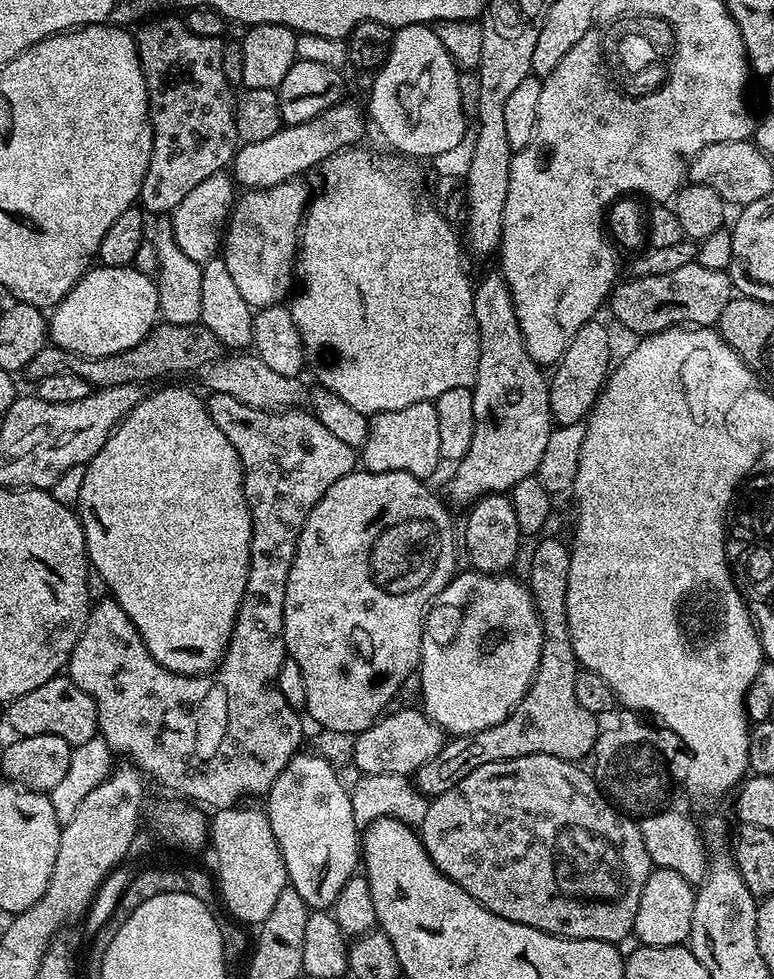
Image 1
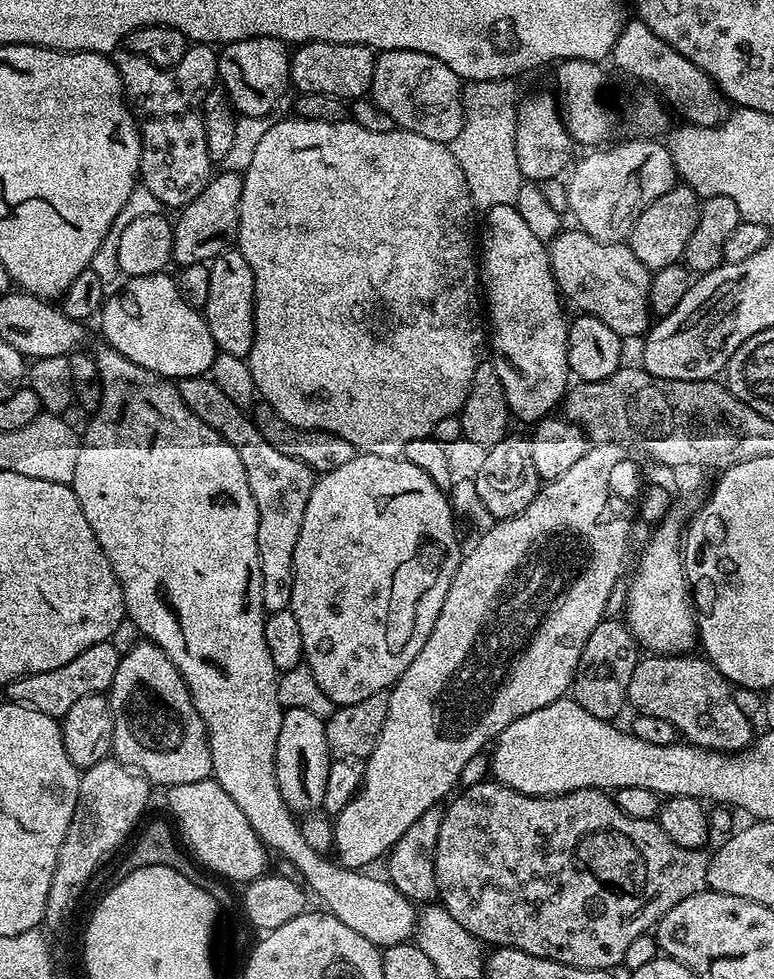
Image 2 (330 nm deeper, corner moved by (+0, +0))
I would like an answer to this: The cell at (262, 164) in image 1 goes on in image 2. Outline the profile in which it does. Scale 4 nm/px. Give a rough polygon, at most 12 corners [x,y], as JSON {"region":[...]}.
{"region":[[217,171],[172,225],[177,265],[235,241],[244,177]]}

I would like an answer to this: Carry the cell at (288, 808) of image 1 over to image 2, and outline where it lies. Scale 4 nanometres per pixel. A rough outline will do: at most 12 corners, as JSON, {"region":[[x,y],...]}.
{"region":[[287,709],[276,785],[296,814],[323,805],[333,757],[325,721]]}

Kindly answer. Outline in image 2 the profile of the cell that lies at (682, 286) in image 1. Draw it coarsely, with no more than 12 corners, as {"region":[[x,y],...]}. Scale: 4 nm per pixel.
{"region":[[562,230],[561,297],[622,338],[650,327],[652,272],[627,243]]}

